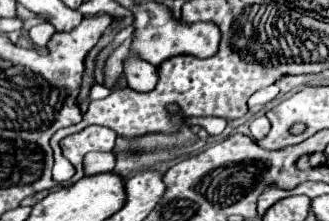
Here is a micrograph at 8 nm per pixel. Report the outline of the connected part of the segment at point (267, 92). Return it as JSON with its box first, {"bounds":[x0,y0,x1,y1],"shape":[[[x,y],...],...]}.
{"bounds":[248,84,279,106],"shape":[[[273,84],[258,90],[248,100],[248,106],[263,105],[272,101],[279,93],[279,88]]]}

